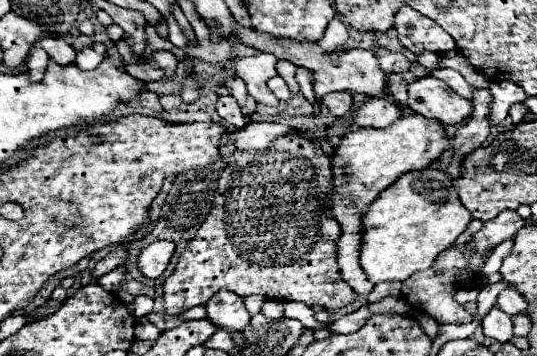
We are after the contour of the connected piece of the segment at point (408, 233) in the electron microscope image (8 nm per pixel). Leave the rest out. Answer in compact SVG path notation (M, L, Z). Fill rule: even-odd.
M425 168L417 170L415 178L419 178L419 174L427 178L427 182L423 182L423 194L427 194L431 202L409 186L399 188L399 184L391 184L377 196L375 202L369 204L369 210L363 216L363 250L359 264L373 284L405 280L419 270L431 268L435 256L447 250L472 220L471 212L467 212L467 208L457 200L459 196L445 172ZM445 198L447 202L441 202Z

